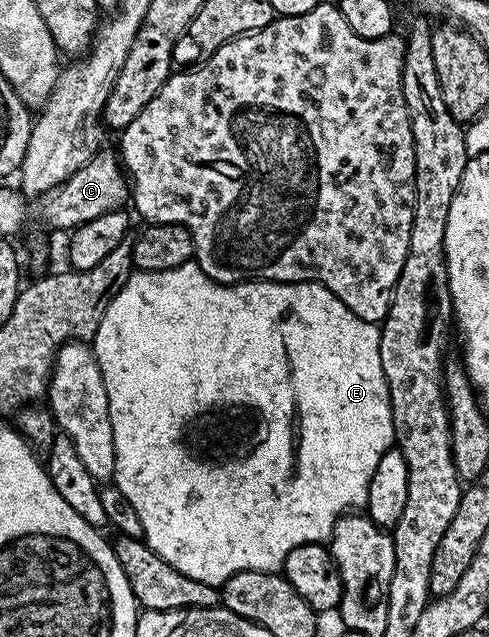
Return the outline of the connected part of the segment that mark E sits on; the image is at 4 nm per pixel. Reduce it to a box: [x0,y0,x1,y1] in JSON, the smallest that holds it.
[92,261,395,588]

